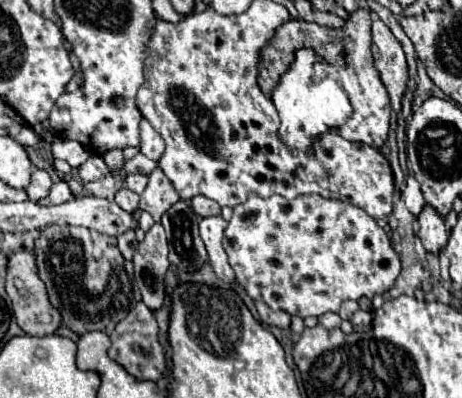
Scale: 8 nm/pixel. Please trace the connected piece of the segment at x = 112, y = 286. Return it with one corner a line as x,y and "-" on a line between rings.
48,225
40,231
34,253
52,305
62,313
64,325
78,335
88,331
112,335
114,327
140,301
132,263
120,255
116,237
86,227

